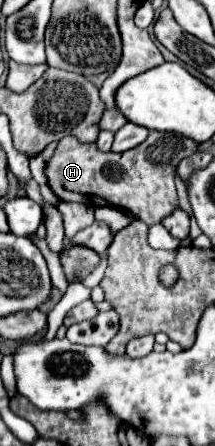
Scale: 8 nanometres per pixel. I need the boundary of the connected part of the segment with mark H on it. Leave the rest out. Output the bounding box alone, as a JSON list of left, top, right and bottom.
[46,132,196,226]

